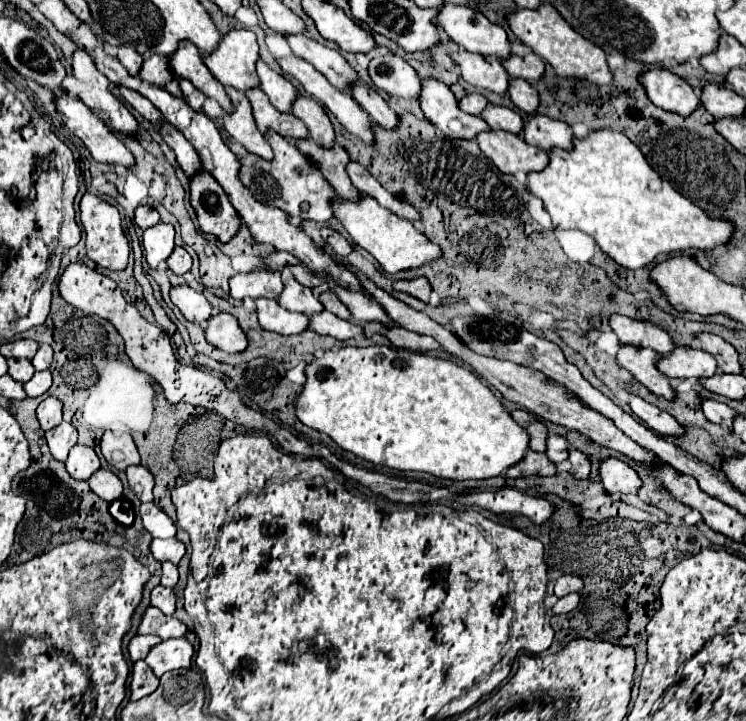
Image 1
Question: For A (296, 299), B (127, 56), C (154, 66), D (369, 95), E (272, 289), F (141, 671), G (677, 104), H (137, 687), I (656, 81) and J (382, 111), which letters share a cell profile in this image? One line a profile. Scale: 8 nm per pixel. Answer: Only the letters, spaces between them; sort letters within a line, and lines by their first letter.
A
B
C
D J
E
F H
G I

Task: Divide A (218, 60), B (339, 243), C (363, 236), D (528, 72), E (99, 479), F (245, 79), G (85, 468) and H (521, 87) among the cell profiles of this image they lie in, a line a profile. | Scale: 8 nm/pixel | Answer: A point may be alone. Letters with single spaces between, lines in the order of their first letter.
A F
B
C
D
E
G
H

